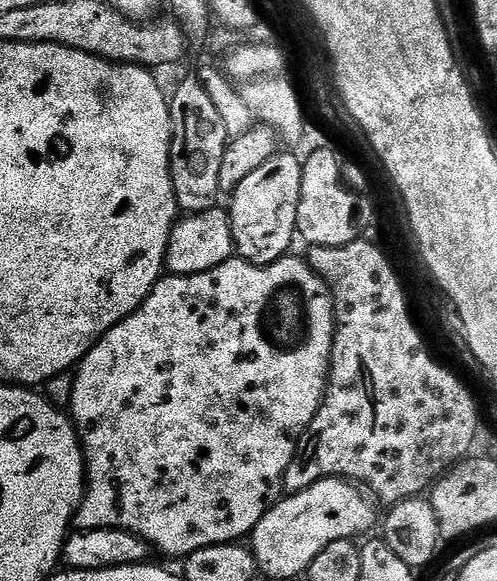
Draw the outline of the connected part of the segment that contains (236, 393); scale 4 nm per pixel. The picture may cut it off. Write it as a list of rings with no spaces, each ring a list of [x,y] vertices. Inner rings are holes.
[[[295,254],[282,256],[277,262],[272,264],[250,264],[247,260],[232,258],[226,260],[221,266],[213,270],[205,270],[201,274],[192,276],[177,276],[174,274],[164,275],[145,298],[145,302],[133,314],[129,314],[117,326],[108,330],[90,350],[87,351],[87,357],[79,361],[74,369],[75,385],[73,386],[73,398],[69,415],[75,421],[75,428],[79,431],[79,443],[83,446],[83,460],[87,464],[87,491],[83,493],[83,501],[79,507],[78,514],[75,515],[73,524],[76,529],[97,530],[98,528],[116,528],[137,534],[152,549],[155,548],[163,556],[179,556],[186,558],[194,551],[204,550],[205,547],[217,546],[218,544],[234,544],[250,537],[257,522],[265,518],[265,514],[274,504],[278,504],[284,495],[285,489],[283,479],[293,462],[295,452],[299,448],[299,439],[307,432],[307,428],[313,422],[317,410],[323,404],[323,398],[327,395],[327,378],[331,374],[331,355],[333,354],[333,342],[335,341],[335,299],[328,286],[317,273],[307,263],[306,259],[295,257]]]

